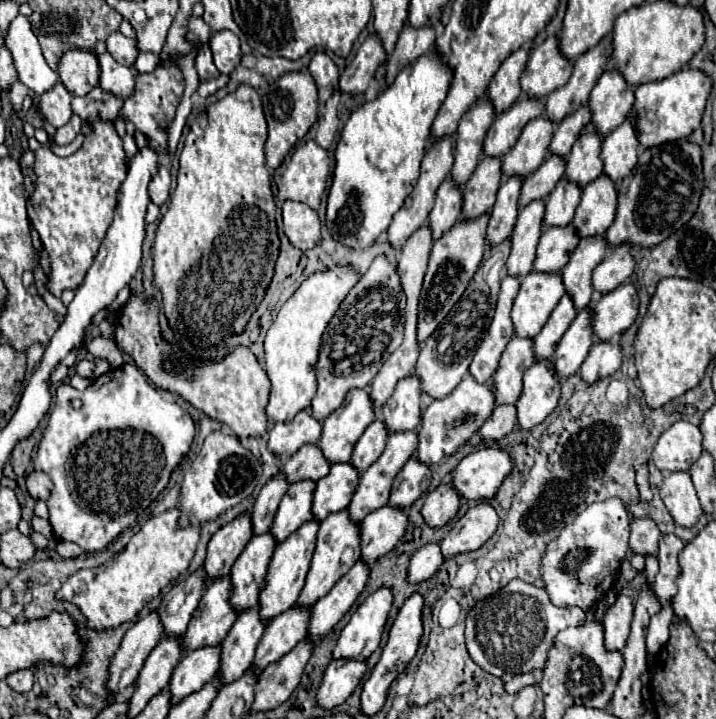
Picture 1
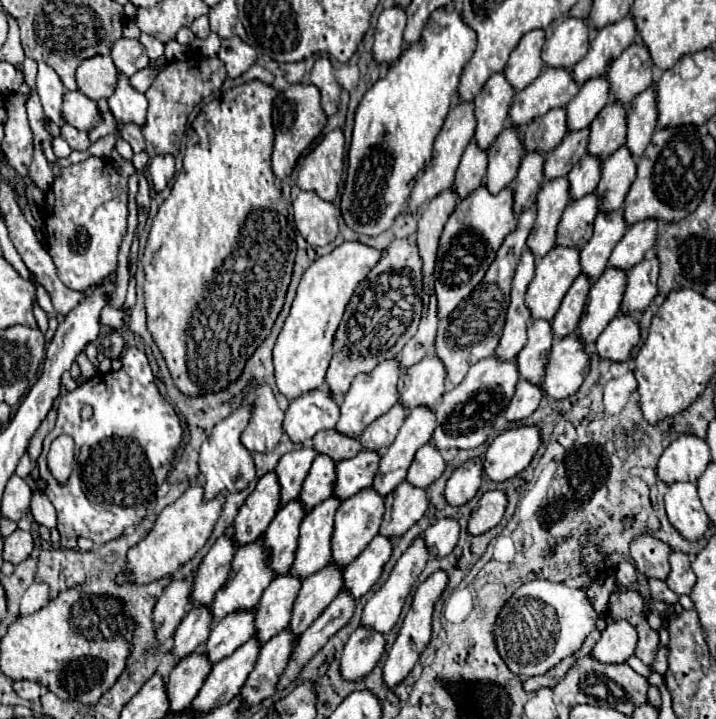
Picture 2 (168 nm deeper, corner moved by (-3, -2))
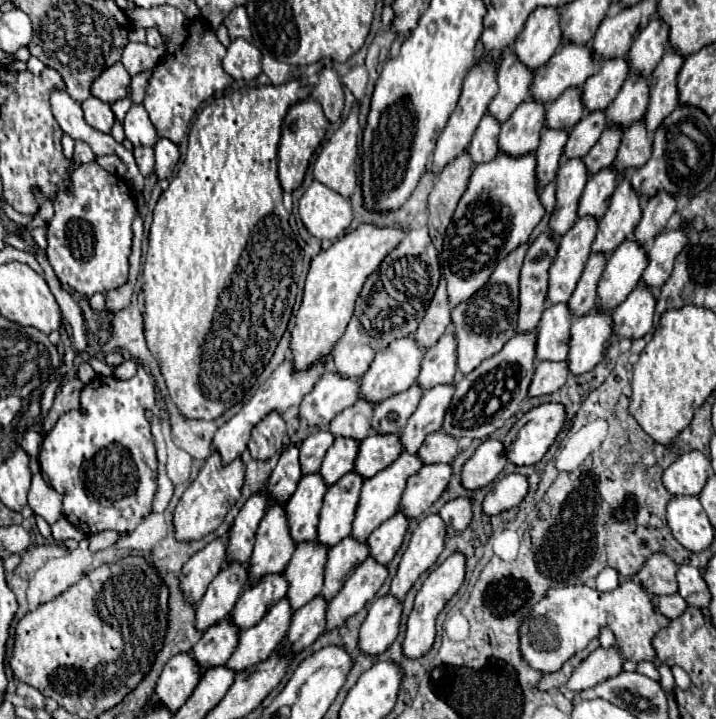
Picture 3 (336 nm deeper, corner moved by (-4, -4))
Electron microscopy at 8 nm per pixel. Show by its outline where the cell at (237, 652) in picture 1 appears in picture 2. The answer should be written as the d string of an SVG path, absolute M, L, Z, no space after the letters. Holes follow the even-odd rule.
M283 573L275 577L265 589L259 605L257 605L257 637L261 643L269 641L269 637L277 635L281 629L289 625L289 617L293 611L293 601L301 589L301 579L293 577L291 573Z

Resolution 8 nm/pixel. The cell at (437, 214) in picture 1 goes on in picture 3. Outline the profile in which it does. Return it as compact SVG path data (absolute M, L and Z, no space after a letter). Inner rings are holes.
M484 115L468 147L468 155L472 157L474 165L492 161L498 155L498 131L500 131L498 121L490 115Z

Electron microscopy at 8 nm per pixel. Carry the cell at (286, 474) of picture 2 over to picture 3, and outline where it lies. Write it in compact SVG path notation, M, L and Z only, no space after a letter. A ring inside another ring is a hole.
M320 429L320 431L312 433L306 441L302 441L302 445L298 447L302 475L312 475L318 471L324 455L332 443L334 443L334 437L326 429Z

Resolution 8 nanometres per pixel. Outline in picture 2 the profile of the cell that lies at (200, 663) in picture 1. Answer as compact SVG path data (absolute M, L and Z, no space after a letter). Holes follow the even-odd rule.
M257 607L247 611L233 611L223 619L215 621L205 645L209 661L217 663L229 653L233 653L233 649L249 641L249 637L253 637L255 633L255 617L257 617Z

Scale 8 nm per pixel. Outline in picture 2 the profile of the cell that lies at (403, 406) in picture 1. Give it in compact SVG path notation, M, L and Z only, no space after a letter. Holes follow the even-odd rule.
M427 355L419 363L405 369L399 379L401 403L409 409L417 405L433 407L445 393L445 365L437 355Z

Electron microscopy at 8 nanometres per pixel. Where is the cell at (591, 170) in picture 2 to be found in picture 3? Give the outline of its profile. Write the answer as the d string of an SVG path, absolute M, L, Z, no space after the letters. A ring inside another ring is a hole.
M606 127L602 137L598 139L598 143L582 159L586 165L586 171L590 175L594 175L614 163L616 153L618 153L618 145L620 145L620 137L622 137L622 131L618 127Z

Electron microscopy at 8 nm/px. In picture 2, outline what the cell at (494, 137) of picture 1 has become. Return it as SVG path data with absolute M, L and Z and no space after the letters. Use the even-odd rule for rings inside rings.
M545 67L531 85L515 93L509 113L511 123L523 127L527 121L545 115L549 109L565 107L579 93L579 89L581 85L573 81L573 73L569 69Z

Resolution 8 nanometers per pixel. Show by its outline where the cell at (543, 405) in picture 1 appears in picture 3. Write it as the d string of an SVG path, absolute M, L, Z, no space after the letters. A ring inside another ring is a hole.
M594 309L584 317L576 317L570 327L568 369L572 375L582 375L594 369L606 355L612 337L610 315Z

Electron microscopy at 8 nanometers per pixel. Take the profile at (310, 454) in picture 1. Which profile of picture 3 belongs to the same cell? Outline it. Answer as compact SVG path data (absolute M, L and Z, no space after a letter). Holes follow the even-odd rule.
M358 399L352 407L346 411L338 413L330 425L328 431L338 439L338 437L348 437L354 441L364 441L370 435L370 419L372 419L372 409L370 403L364 399Z

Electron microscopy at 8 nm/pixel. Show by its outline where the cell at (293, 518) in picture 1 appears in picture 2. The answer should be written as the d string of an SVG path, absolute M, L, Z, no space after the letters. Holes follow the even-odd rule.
M325 455L315 457L315 461L309 469L309 475L303 483L301 497L299 497L307 509L319 505L321 501L325 501L327 497L333 495L333 485L337 479L335 467L337 467L337 463L331 457L325 457Z

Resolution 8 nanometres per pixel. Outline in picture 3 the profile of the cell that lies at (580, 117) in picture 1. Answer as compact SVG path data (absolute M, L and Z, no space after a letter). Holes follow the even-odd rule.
M610 59L602 61L598 75L592 75L582 87L582 105L590 111L604 111L614 95L620 91L624 79L628 75L626 59Z

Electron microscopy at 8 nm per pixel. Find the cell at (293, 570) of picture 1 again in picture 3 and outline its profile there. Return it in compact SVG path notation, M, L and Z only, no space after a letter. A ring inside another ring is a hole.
M344 475L334 487L328 487L318 521L316 541L324 547L334 547L350 535L350 523L354 519L354 507L358 503L362 479L358 475Z

